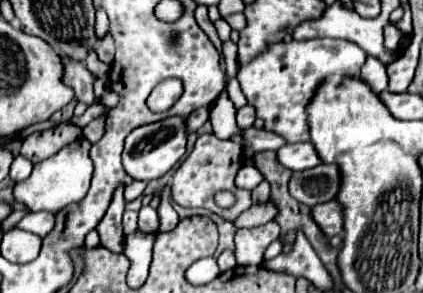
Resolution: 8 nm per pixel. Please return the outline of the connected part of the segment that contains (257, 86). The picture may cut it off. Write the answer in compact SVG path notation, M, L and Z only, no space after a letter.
M307 39L307 41L279 41L277 45L269 45L265 53L259 53L253 61L247 65L241 65L237 71L237 81L241 85L243 95L247 97L247 103L257 109L257 117L265 121L265 129L279 133L281 137L287 139L287 143L299 143L299 141L309 141L309 127L307 127L307 113L305 107L311 101L315 89L319 83L329 77L329 75L357 75L361 65L365 63L365 51L359 49L355 43L345 41L345 39Z

